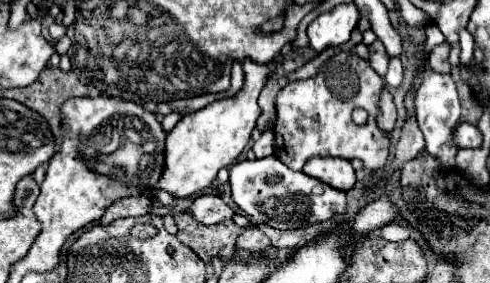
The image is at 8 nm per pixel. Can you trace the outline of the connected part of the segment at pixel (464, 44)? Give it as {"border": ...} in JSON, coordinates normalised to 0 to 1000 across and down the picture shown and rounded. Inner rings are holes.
{"border":[[[935,102],[939,110],[939,166],[943,166],[943,223],[955,223],[963,187],[967,187],[967,131],[951,110],[951,102]]]}

